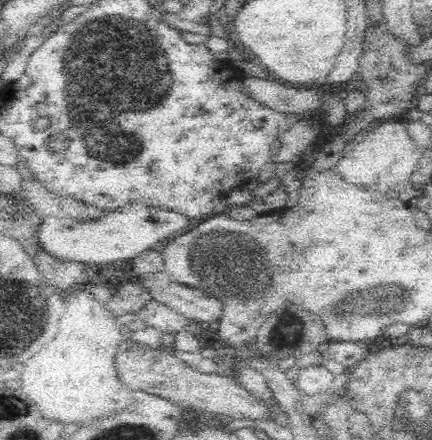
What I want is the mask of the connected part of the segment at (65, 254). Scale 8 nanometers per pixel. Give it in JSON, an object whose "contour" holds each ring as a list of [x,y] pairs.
{"contour":[[[132,201],[128,205],[106,209],[104,216],[100,216],[96,220],[88,220],[87,222],[77,222],[72,218],[42,218],[38,239],[40,239],[42,247],[46,248],[47,252],[50,252],[50,254],[61,260],[80,261],[81,263],[95,265],[100,269],[108,262],[130,261],[143,252],[146,252],[146,250],[158,246],[160,240],[169,237],[174,238],[178,234],[187,231],[186,227],[189,225],[189,222],[190,219],[186,215],[172,212],[172,209],[167,209],[160,205]]]}

